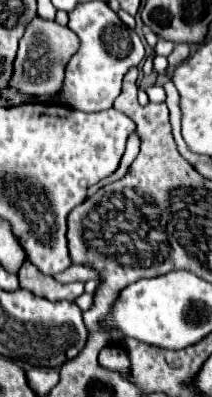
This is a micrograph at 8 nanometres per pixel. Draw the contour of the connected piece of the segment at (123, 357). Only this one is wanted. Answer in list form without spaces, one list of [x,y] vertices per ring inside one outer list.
[[[107,345],[105,349],[101,349],[99,363],[105,365],[105,367],[111,367],[117,373],[125,373],[125,375],[129,373],[129,355],[121,347]]]

